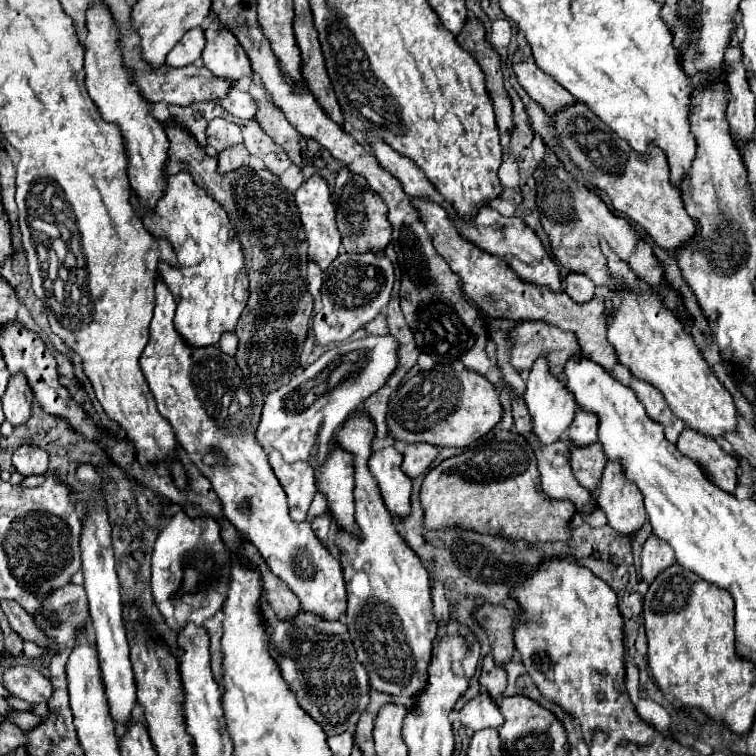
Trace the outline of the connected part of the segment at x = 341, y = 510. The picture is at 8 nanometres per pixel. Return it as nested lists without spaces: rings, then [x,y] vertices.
[[[332,449],[320,467],[318,489],[328,499],[328,511],[336,525],[342,525],[344,529],[352,531],[356,529],[354,523],[354,467],[352,467],[352,455],[342,449]]]

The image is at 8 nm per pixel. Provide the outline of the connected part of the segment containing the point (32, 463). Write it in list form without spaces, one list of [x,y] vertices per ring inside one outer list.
[[[22,445],[22,447],[18,447],[14,451],[12,465],[24,477],[42,475],[42,473],[48,471],[48,455],[42,449],[38,449],[38,447]]]

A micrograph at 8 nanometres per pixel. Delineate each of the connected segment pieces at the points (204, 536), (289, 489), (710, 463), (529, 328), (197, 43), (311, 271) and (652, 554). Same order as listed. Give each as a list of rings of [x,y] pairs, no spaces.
[[[178,511],[160,531],[152,551],[152,595],[170,629],[180,631],[186,623],[202,625],[224,603],[228,591],[228,553],[220,539],[220,527],[212,517],[188,517]]]
[[[270,451],[270,465],[288,497],[290,517],[294,521],[304,521],[316,493],[312,467],[306,461],[286,463],[278,451]]]
[[[684,429],[676,441],[680,453],[690,457],[700,465],[706,477],[724,491],[734,491],[738,461],[728,455],[714,439],[708,439],[692,429]]]
[[[520,321],[516,323],[512,329],[508,329],[508,343],[510,343],[510,365],[522,373],[522,371],[530,371],[530,367],[534,365],[534,361],[538,357],[546,357],[550,371],[554,377],[562,379],[562,369],[564,369],[564,361],[568,361],[572,355],[580,353],[580,345],[576,335],[560,331],[554,325],[548,325],[544,321]]]
[[[194,27],[194,31],[188,31],[180,43],[168,53],[166,63],[172,67],[186,67],[192,65],[204,51],[206,39],[204,39],[204,29],[202,27]]]
[[[312,261],[308,262],[308,291],[314,299],[320,299],[320,289],[324,283],[323,271]]]
[[[650,535],[642,551],[642,579],[646,583],[652,583],[658,573],[662,573],[668,565],[674,565],[674,563],[676,559],[674,559],[672,547],[666,541],[658,539],[656,535]]]

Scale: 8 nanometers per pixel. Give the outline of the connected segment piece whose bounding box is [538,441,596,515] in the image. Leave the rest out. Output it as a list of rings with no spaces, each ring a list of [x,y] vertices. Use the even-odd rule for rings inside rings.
[[[558,441],[554,445],[538,445],[538,471],[542,477],[542,489],[552,499],[568,499],[576,505],[578,513],[588,515],[596,509],[596,503],[574,477],[570,467],[570,449]]]

